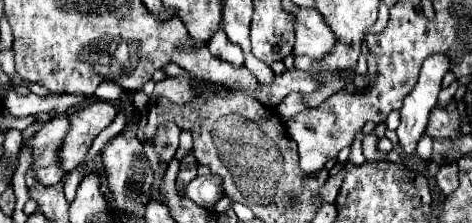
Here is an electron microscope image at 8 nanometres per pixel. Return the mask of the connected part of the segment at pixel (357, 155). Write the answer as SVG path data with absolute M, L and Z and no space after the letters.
M359 131L357 137L355 137L355 141L353 141L353 145L351 145L351 153L349 153L349 157L347 157L347 163L351 163L351 165L361 165L361 163L365 161L363 151L361 151L361 141L363 141L363 133Z

